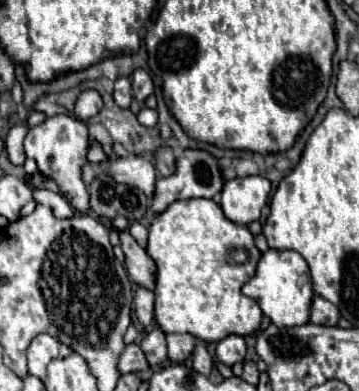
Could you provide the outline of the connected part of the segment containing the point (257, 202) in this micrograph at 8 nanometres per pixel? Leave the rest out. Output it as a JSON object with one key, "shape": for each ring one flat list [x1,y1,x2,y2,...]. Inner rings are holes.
{"shape":[[262,175,236,177,224,183,222,211,236,225,250,225,260,219,262,207,268,203,270,181]]}

